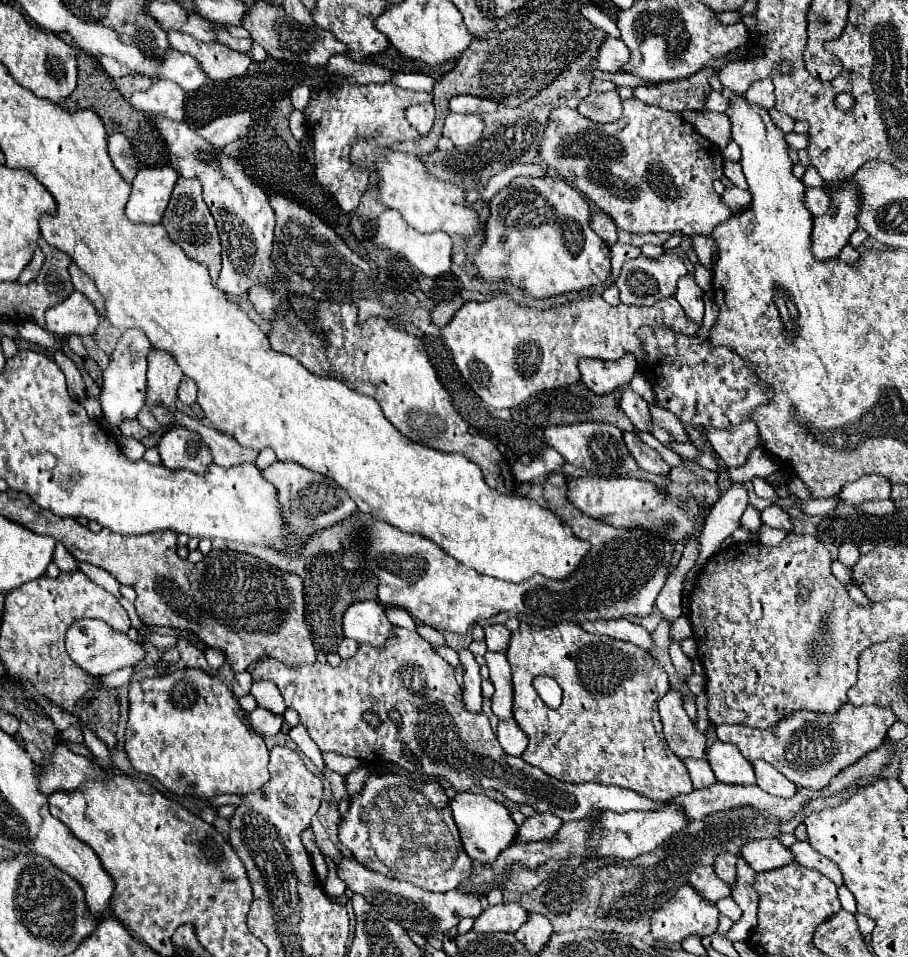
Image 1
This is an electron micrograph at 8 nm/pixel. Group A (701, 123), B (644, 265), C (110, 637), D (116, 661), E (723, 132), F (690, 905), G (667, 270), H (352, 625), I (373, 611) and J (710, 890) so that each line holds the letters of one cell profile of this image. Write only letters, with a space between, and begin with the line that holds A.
A E
B G
C D
F
H I
J

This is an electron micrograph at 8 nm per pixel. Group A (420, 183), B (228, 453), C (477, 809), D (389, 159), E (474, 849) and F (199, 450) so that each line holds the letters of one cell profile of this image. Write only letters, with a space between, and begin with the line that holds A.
A D
B
C E
F

